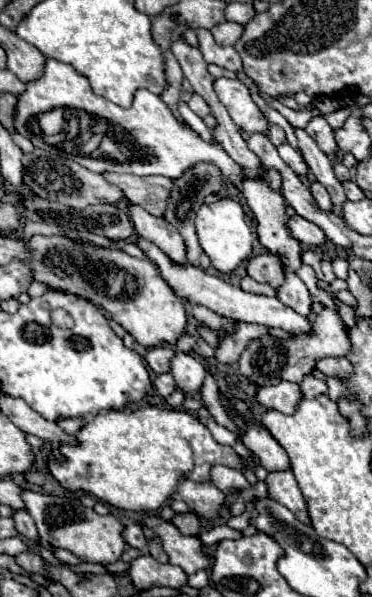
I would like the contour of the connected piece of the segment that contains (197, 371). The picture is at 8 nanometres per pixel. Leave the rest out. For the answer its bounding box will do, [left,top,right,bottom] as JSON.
[171,354,205,394]

